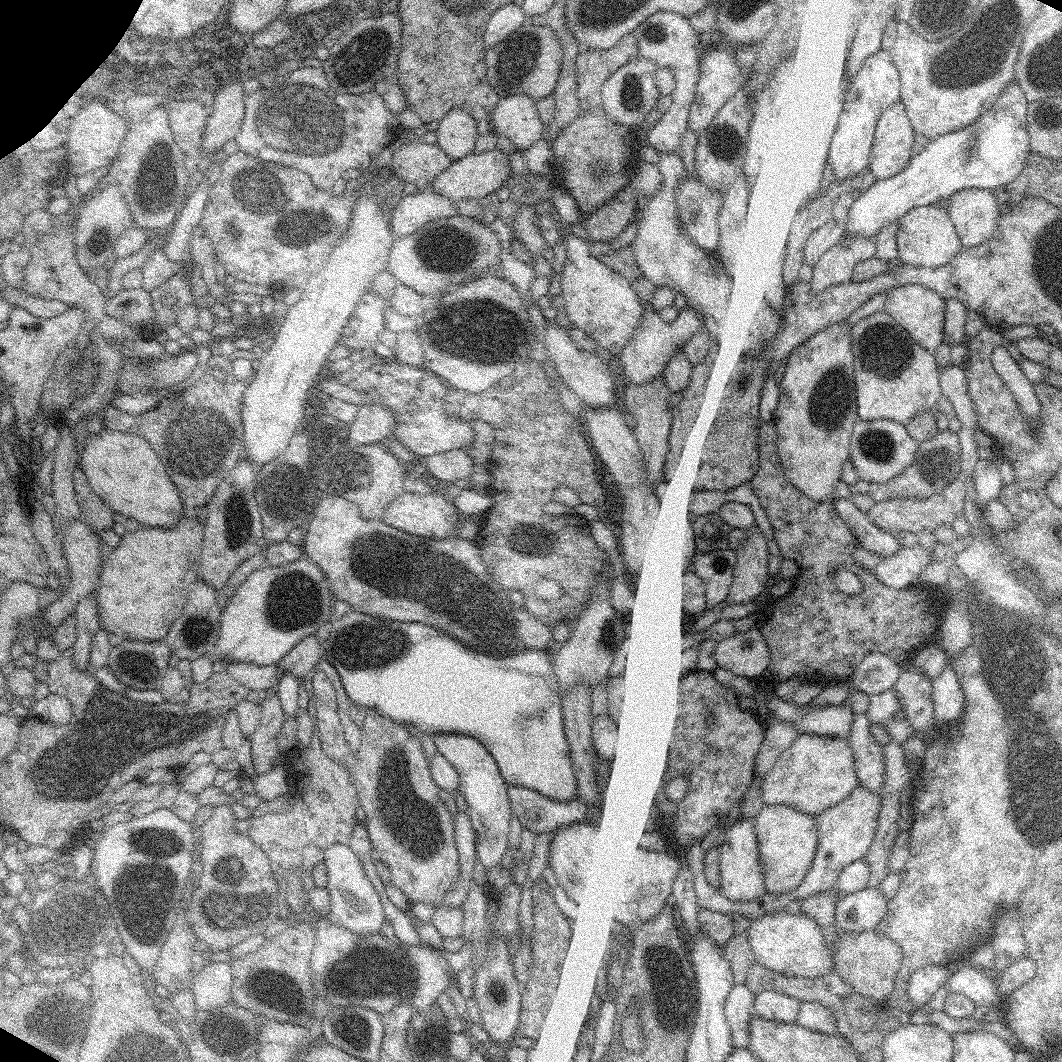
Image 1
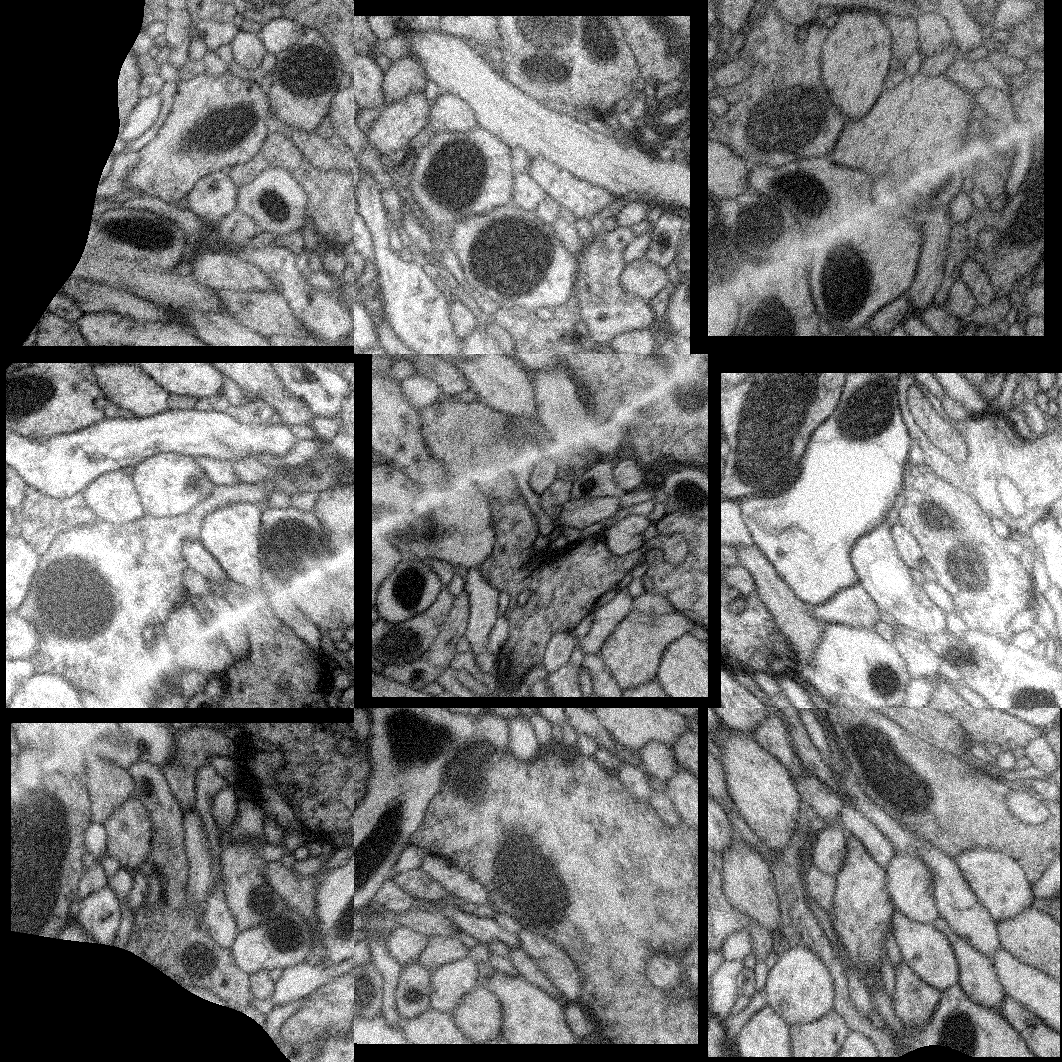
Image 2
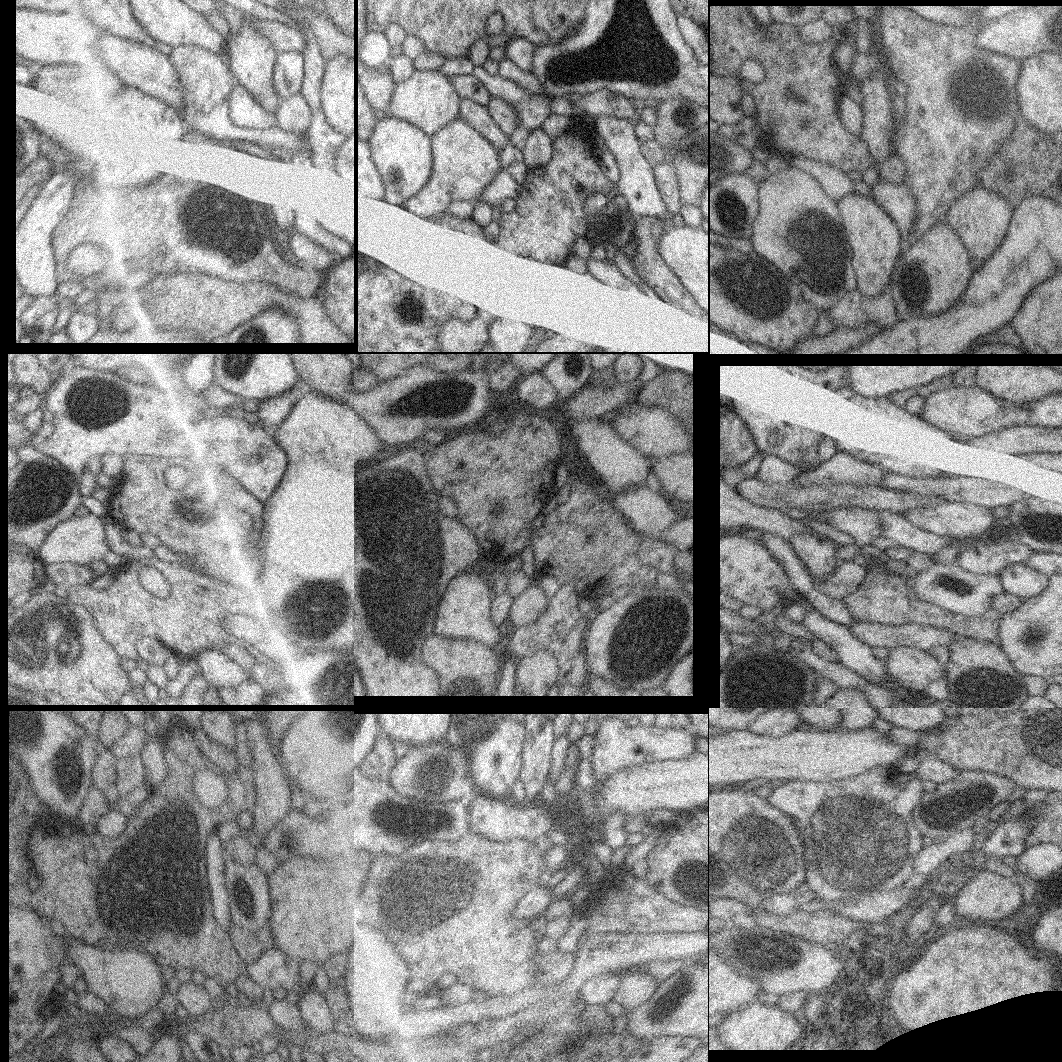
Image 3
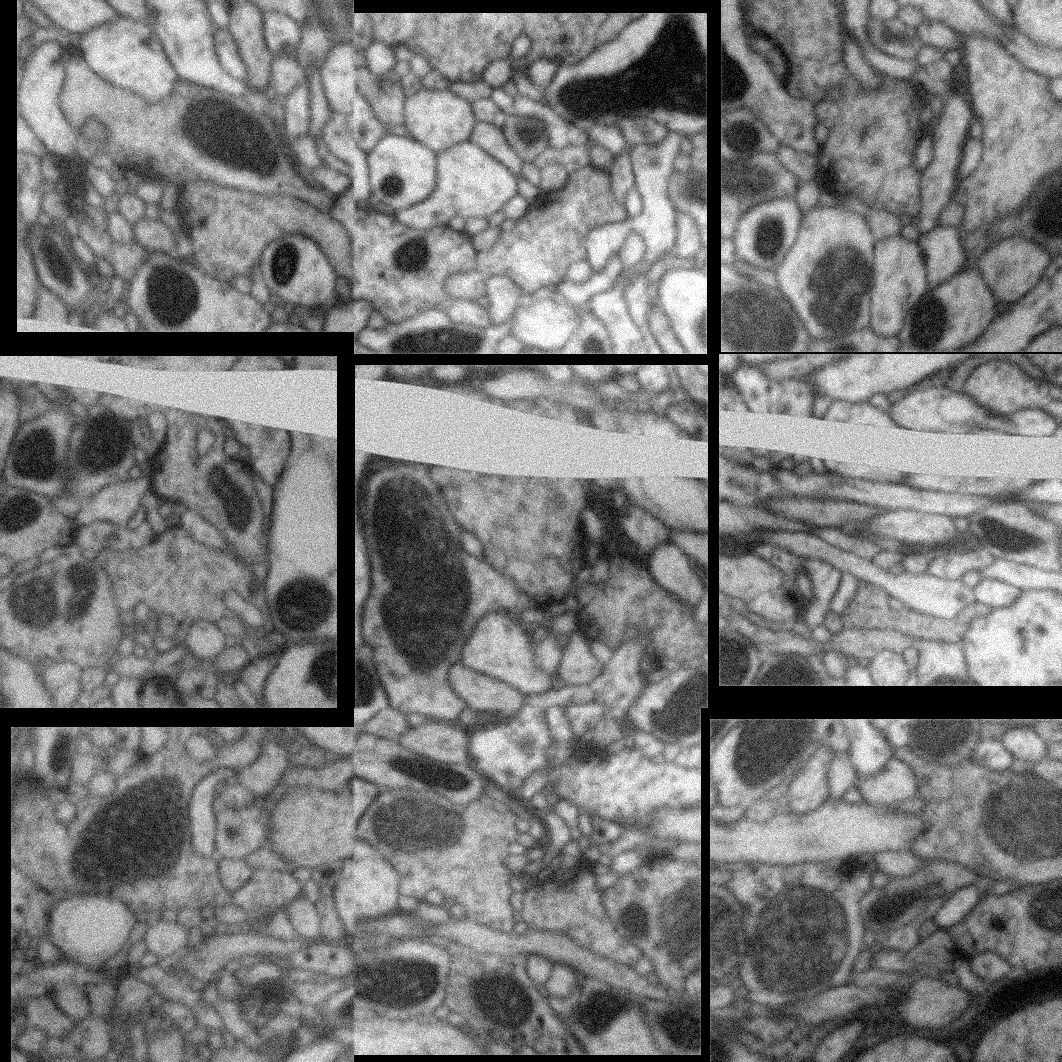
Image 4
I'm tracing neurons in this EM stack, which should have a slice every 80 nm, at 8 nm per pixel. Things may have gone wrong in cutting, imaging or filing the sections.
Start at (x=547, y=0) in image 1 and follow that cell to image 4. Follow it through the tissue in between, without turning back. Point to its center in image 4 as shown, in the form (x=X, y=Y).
(x=1022, y=741)

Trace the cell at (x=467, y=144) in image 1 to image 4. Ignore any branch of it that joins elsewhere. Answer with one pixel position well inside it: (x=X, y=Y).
(x=894, y=783)

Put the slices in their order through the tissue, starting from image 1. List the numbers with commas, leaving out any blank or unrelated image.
1, 2, 3, 4

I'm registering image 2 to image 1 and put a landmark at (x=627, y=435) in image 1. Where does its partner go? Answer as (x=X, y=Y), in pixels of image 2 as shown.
(x=539, y=381)

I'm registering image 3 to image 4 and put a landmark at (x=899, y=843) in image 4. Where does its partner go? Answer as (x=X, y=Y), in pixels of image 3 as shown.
(x=943, y=758)

